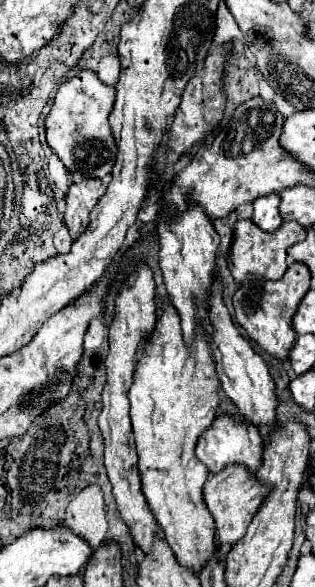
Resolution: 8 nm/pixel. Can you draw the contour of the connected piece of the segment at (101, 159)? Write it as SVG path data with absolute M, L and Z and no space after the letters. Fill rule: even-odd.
M81 69L75 77L61 83L53 99L53 107L45 117L45 133L47 145L57 153L57 157L71 173L99 179L111 173L115 165L117 145L107 117L113 103L115 89L111 89L111 85L101 83L91 69Z

